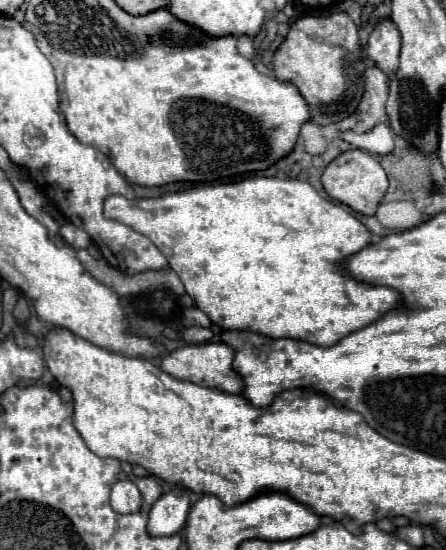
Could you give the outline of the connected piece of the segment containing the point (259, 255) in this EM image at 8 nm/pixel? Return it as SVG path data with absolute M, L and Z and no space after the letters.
M247 176L239 182L199 184L157 198L127 200L113 194L105 200L103 214L147 236L177 272L195 306L225 330L251 330L269 338L297 338L317 346L333 346L401 304L399 292L359 284L337 268L343 258L365 248L371 234L343 206L319 196L305 180Z

